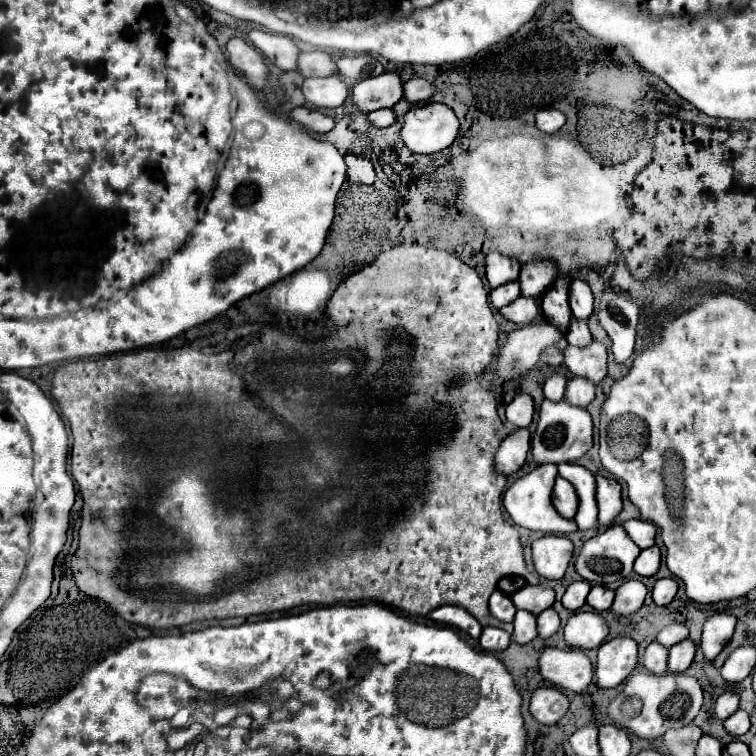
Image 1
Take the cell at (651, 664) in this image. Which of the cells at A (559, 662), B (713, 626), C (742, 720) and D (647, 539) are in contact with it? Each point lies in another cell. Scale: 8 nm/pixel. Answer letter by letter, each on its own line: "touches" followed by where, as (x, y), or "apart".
A: apart
B: apart
C: apart
D: apart

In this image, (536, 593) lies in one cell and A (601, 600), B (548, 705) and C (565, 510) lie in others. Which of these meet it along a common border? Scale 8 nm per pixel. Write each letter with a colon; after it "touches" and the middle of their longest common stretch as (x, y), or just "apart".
A: apart
B: apart
C: apart

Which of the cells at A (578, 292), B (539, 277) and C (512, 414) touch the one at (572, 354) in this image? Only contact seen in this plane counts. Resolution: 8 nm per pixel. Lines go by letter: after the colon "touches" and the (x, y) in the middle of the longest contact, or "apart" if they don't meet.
A: apart
B: apart
C: apart

